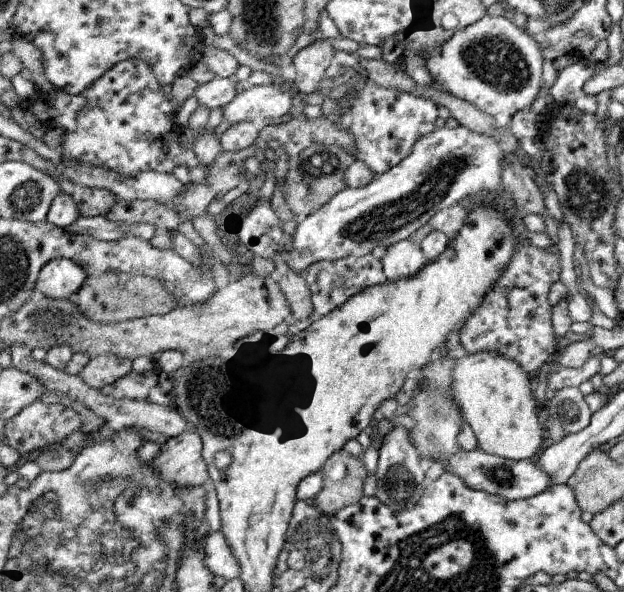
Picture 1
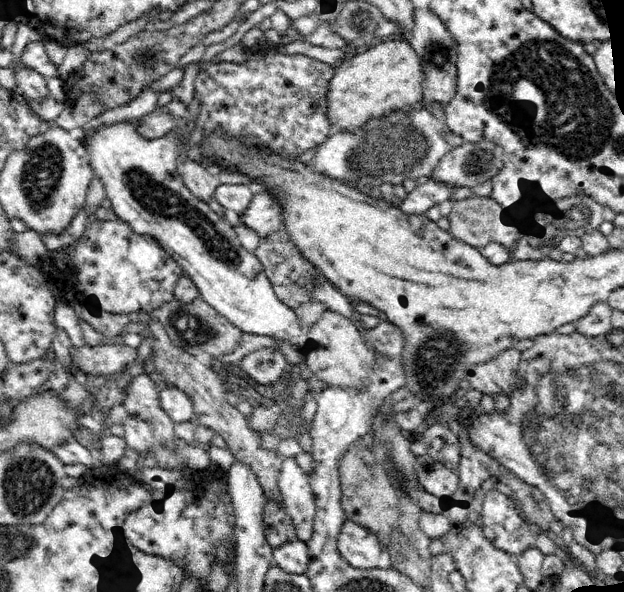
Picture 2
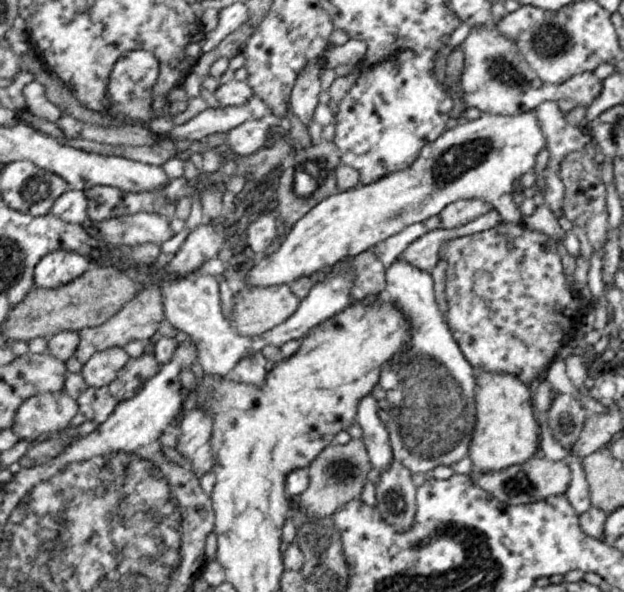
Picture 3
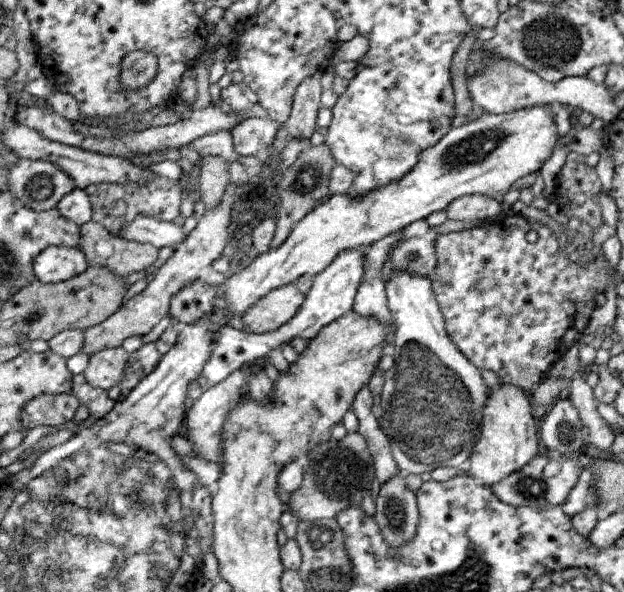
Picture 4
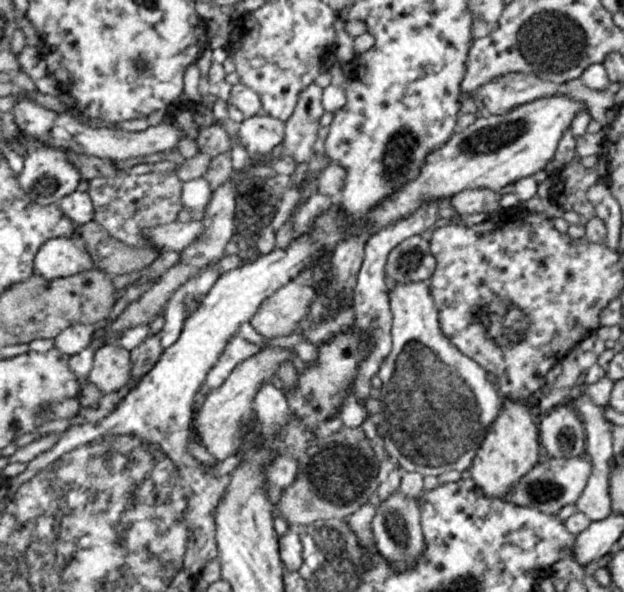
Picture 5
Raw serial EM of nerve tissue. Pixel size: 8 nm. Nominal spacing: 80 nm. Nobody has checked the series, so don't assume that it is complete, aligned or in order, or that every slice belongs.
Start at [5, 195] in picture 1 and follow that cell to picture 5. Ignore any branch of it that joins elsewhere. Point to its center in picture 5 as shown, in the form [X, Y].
[47, 177]

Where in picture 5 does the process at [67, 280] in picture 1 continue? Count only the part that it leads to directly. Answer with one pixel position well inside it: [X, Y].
[60, 259]

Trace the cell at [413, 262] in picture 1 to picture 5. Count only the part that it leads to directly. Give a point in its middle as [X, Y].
[436, 406]

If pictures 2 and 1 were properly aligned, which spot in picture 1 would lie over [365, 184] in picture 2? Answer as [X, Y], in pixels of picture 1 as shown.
[406, 377]

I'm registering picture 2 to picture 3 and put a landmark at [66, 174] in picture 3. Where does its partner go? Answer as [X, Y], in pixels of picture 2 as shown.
[260, 566]

